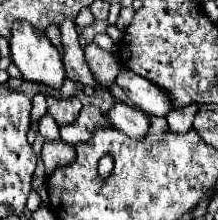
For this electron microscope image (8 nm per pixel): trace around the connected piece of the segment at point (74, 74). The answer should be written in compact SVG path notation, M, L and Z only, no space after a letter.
M62 21L58 27L60 27L60 35L62 35L62 49L64 49L62 59L64 59L66 77L72 81L78 81L82 85L94 87L96 81L88 69L88 63L84 59L84 51L78 43L78 33L76 33L74 21Z

